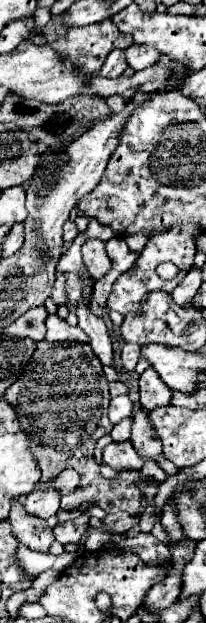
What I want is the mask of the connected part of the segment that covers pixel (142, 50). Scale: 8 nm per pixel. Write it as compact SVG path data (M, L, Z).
M132 45L126 49L126 59L128 59L128 65L134 69L134 71L142 71L150 65L154 65L158 59L160 59L160 51L154 49L154 47L148 47L148 45Z

